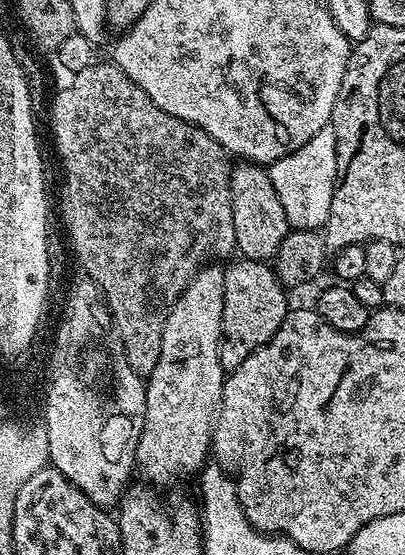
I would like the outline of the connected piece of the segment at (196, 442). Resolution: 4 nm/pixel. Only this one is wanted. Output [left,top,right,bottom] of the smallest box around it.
[135,265,227,487]

